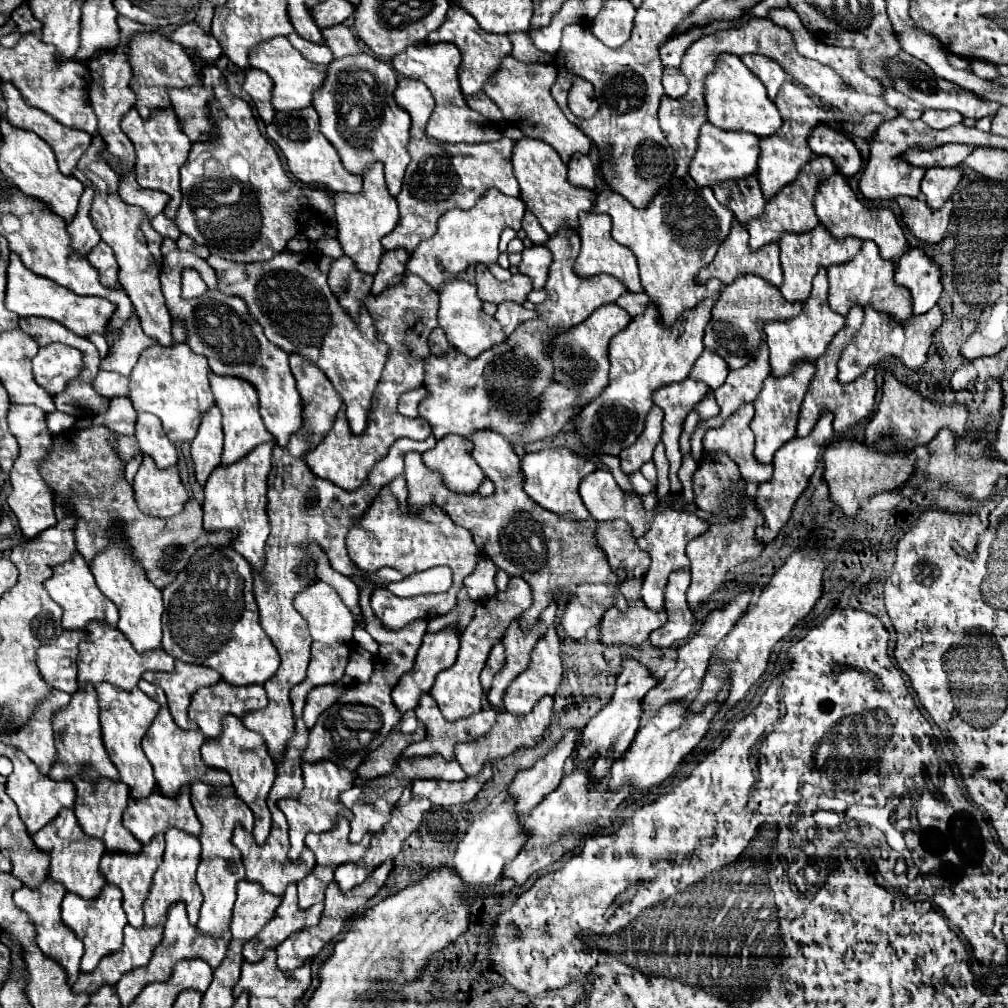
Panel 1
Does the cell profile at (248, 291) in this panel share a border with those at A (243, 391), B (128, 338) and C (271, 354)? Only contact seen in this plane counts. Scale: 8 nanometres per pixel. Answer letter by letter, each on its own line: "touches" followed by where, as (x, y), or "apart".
A: apart
B: apart
C: touches (247, 307)

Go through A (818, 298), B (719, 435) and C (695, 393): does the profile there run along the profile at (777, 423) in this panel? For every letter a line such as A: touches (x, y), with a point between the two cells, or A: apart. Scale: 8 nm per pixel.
A: touches (791, 371)
B: touches (754, 439)
C: apart

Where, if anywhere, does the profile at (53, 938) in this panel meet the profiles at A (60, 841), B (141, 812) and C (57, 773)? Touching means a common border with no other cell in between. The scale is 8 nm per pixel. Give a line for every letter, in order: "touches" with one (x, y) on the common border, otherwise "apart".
A: touches (58, 883)
B: apart
C: apart

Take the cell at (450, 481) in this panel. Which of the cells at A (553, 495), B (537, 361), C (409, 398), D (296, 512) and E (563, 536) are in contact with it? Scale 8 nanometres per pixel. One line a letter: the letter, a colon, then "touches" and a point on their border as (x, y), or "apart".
A: apart
B: touches (453, 433)
C: apart
D: touches (431, 447)
E: touches (441, 479)

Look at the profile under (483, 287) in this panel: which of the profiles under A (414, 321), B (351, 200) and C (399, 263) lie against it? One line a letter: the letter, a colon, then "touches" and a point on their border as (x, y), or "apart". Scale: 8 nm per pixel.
A: apart
B: apart
C: apart

